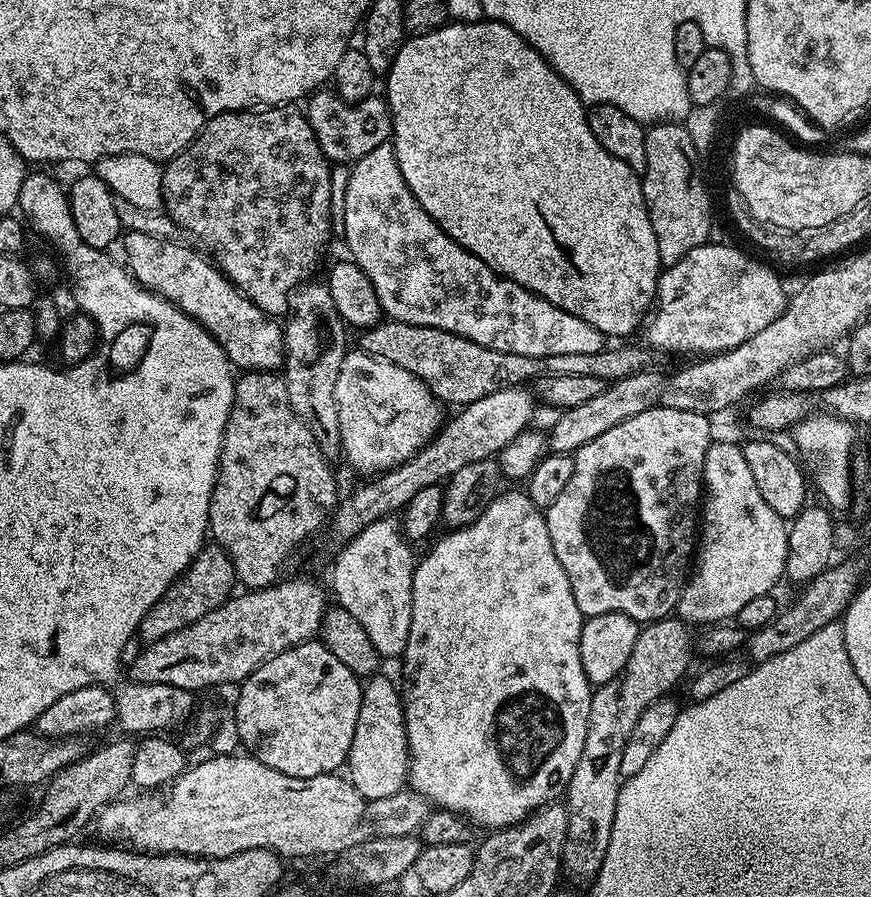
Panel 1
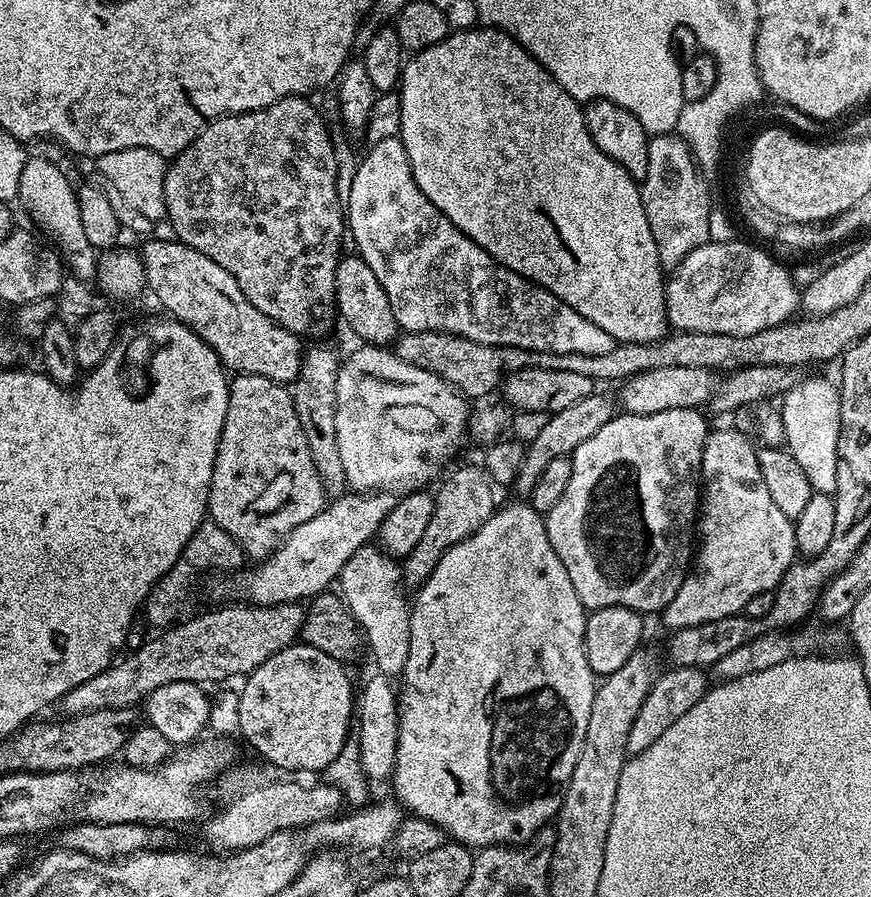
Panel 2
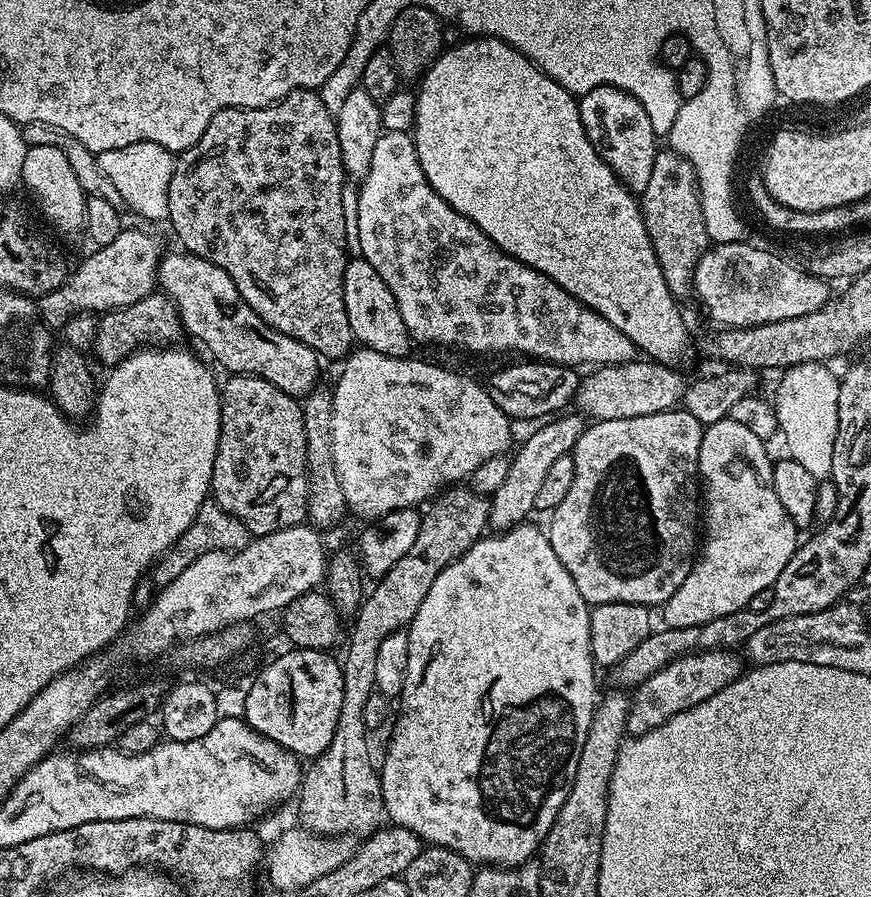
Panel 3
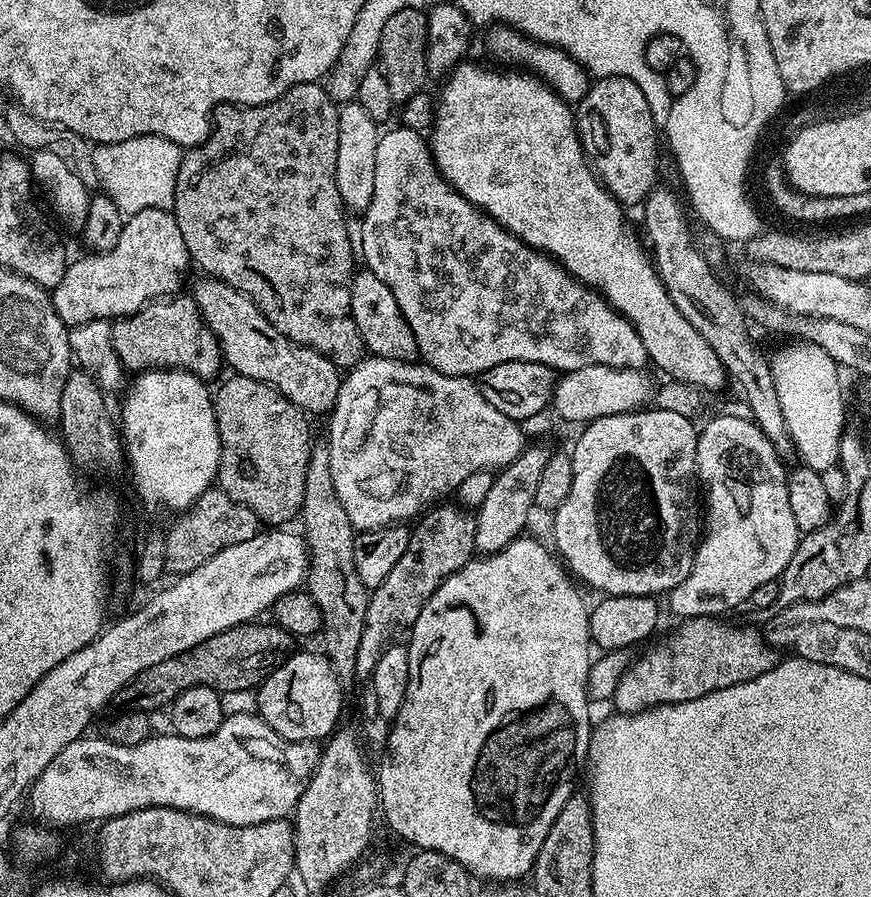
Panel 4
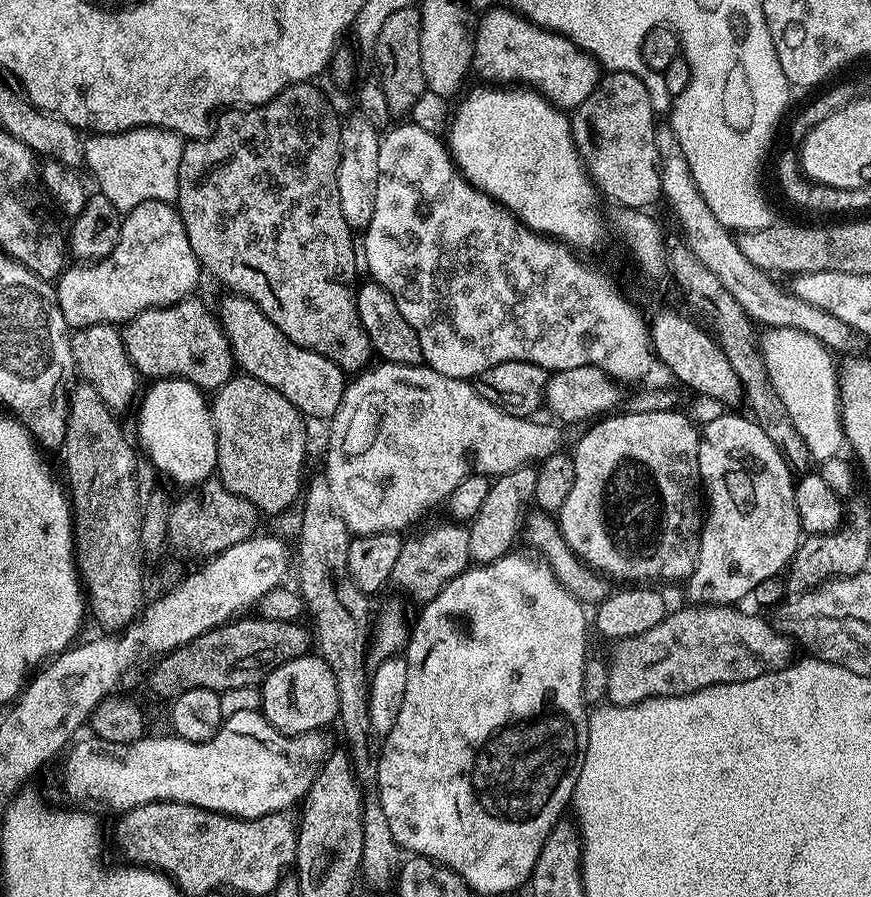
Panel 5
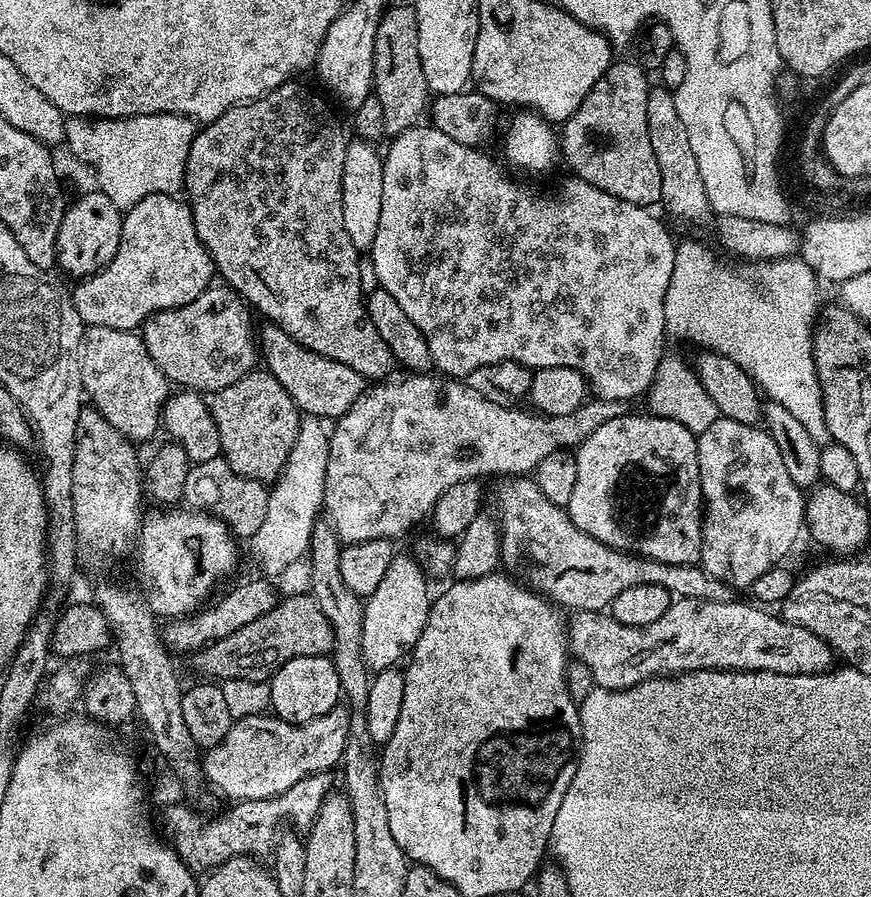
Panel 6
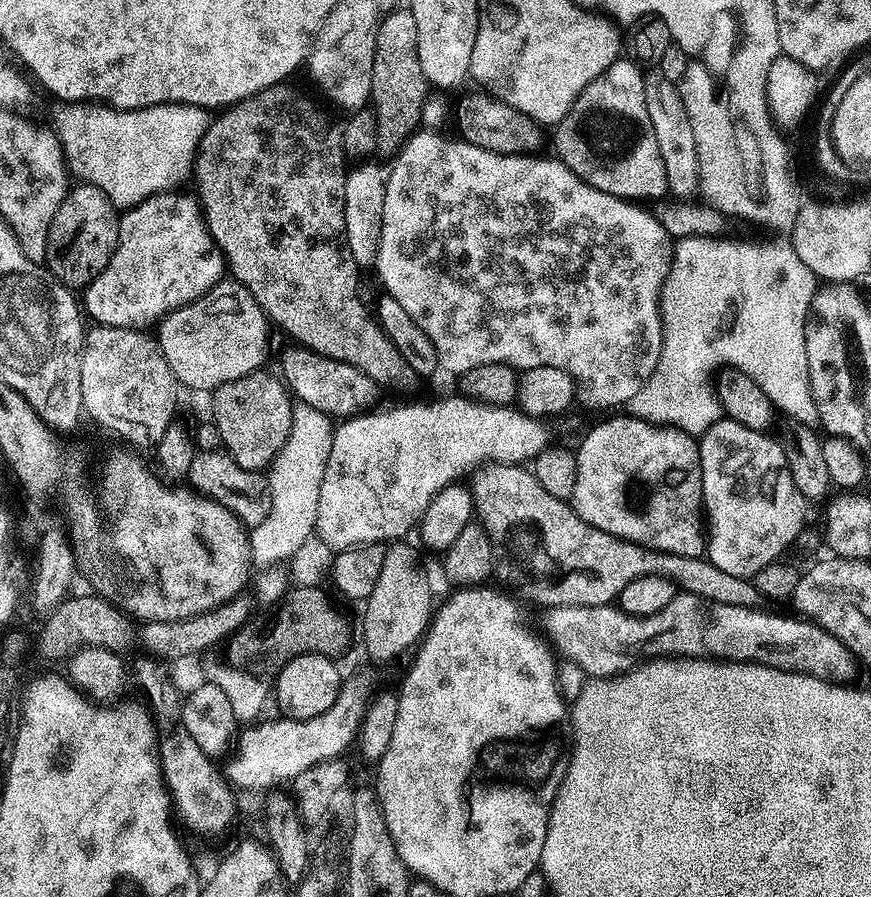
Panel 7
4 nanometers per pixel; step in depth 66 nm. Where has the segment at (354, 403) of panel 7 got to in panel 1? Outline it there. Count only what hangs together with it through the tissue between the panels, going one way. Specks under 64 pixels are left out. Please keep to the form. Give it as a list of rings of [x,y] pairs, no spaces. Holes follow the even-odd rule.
[[[130,232],[122,240],[123,259],[128,271],[144,288],[165,296],[197,320],[220,343],[228,361],[237,369],[249,372],[283,369],[283,327],[243,296],[211,259],[203,260],[194,249],[180,243],[179,239],[165,240],[163,236]]]

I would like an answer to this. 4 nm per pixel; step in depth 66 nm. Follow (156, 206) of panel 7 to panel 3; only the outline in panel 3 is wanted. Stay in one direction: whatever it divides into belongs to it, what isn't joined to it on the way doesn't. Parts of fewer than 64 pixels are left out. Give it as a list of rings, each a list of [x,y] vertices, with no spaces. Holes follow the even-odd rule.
[[[125,227],[114,242],[99,245],[80,265],[71,269],[61,288],[39,297],[38,316],[49,329],[63,329],[72,316],[89,312],[103,314],[113,308],[125,308],[146,298],[157,287],[156,272],[160,269],[160,240],[140,228]]]

